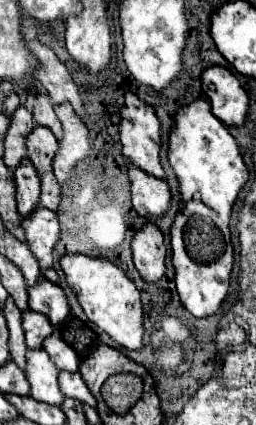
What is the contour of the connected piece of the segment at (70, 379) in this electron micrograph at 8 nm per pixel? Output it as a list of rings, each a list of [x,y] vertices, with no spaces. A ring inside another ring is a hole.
[[[60,371],[58,385],[60,385],[60,391],[66,397],[74,397],[74,399],[78,399],[82,403],[88,403],[88,405],[96,407],[96,399],[88,391],[88,387],[86,387],[84,379],[80,377],[80,373],[64,373],[64,371]]]

